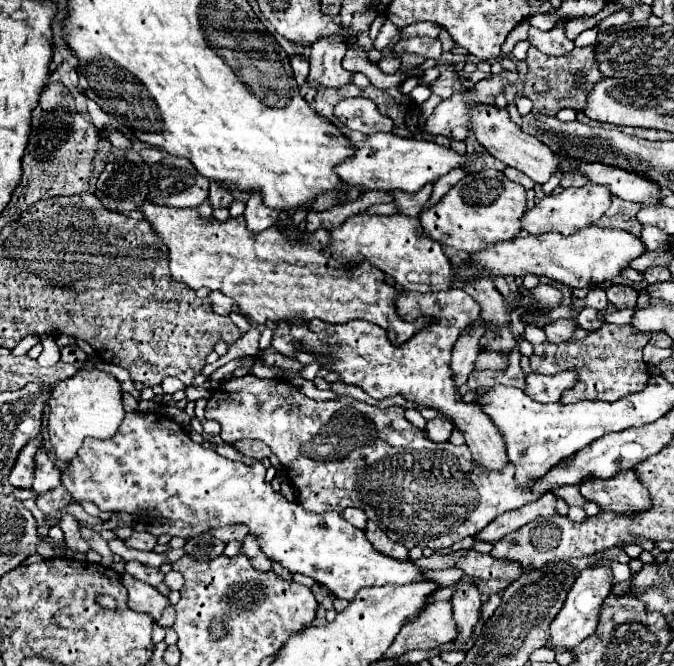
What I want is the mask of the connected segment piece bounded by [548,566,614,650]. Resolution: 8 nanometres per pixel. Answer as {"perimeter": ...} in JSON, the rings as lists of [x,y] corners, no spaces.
{"perimeter":[[[596,566],[596,568],[586,568],[580,572],[580,576],[576,578],[572,590],[568,592],[568,598],[562,606],[562,610],[558,612],[558,616],[554,618],[552,626],[550,626],[550,642],[548,646],[566,646],[568,650],[572,650],[572,646],[576,646],[578,642],[582,642],[584,638],[592,636],[596,632],[598,626],[598,612],[600,606],[604,602],[604,598],[610,594],[612,588],[612,570],[608,566]]]}

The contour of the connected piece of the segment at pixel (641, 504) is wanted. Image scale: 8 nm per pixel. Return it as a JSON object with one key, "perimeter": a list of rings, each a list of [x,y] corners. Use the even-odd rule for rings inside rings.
{"perimeter":[[[628,470],[608,482],[584,482],[578,486],[582,496],[590,502],[596,502],[604,512],[612,514],[640,514],[652,508],[648,490],[634,476],[634,470]]]}

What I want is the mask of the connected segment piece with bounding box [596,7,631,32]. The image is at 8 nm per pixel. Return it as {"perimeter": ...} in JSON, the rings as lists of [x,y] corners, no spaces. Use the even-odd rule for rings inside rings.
{"perimeter":[[[623,7],[620,11],[613,13],[607,18],[601,20],[596,25],[596,28],[598,29],[599,32],[619,28],[620,26],[629,22],[630,17],[631,17],[630,9],[628,7]]]}

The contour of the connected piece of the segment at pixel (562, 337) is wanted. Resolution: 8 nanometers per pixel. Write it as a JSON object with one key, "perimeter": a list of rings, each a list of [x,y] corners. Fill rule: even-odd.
{"perimeter":[[[556,320],[556,322],[550,322],[548,326],[544,326],[546,340],[554,342],[554,344],[566,342],[574,330],[576,330],[576,322],[572,322],[572,320],[570,322],[568,320]]]}

